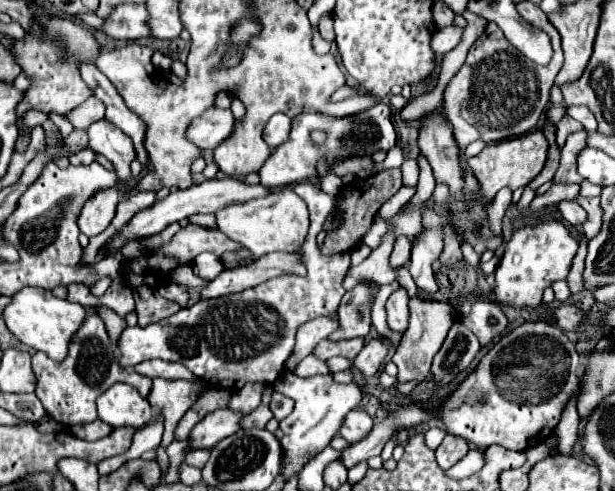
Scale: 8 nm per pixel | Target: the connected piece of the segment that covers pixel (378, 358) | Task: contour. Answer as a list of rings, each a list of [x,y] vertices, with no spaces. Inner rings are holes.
[[[373,338],[355,356],[353,368],[357,372],[361,372],[363,376],[377,376],[383,370],[383,366],[385,366],[385,358],[387,358],[389,350],[391,350],[389,342],[385,342],[381,338]]]

